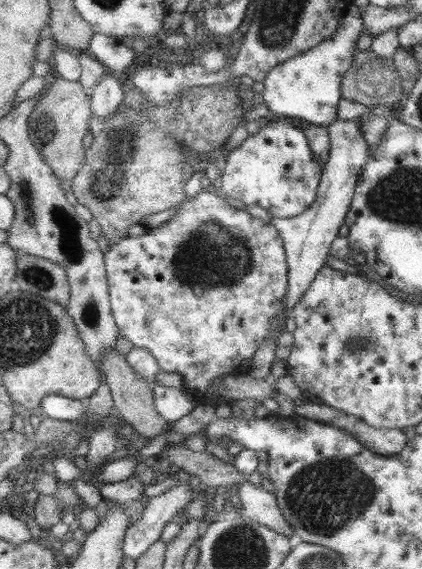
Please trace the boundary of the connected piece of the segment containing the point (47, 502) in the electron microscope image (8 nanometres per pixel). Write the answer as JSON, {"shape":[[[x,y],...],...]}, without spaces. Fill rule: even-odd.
{"shape":[[[61,482],[58,494],[39,497],[35,508],[35,518],[42,529],[48,531],[58,522],[62,522],[66,507],[74,509],[75,512],[76,506],[84,502],[75,489],[74,486]]]}

